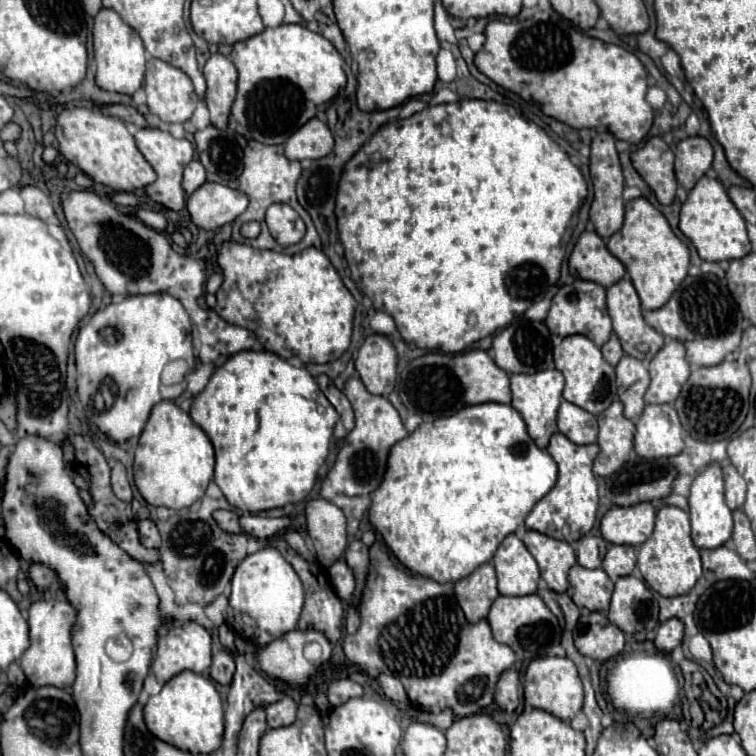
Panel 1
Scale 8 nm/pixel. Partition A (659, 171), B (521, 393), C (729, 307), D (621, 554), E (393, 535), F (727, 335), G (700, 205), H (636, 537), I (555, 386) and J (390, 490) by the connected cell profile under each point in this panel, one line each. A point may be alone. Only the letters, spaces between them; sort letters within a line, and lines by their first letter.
A
B I
C F
D
E J
G
H

